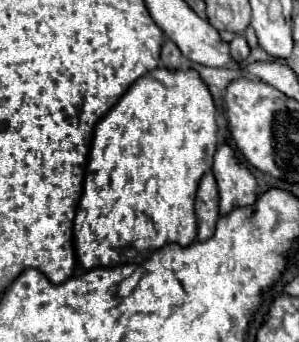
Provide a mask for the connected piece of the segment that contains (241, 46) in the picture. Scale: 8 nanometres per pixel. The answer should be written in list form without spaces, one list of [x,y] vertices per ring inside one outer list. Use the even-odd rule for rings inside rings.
[[[236,35],[236,37],[232,39],[232,43],[230,43],[230,57],[232,57],[234,61],[242,63],[248,55],[250,55],[250,47],[248,47],[246,39],[244,39],[242,35]]]

